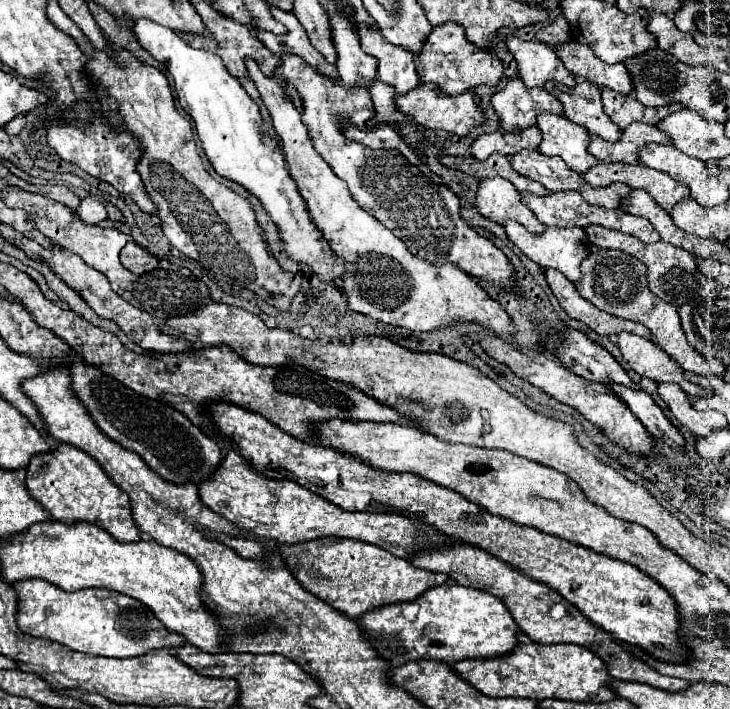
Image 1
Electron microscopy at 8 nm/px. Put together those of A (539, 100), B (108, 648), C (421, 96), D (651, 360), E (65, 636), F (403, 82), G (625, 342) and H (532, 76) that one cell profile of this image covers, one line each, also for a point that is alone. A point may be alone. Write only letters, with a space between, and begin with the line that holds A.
A
B E
C
D G
F
H

